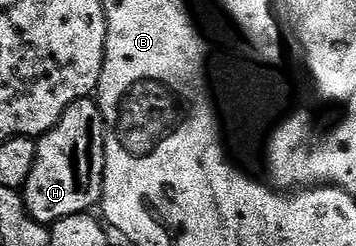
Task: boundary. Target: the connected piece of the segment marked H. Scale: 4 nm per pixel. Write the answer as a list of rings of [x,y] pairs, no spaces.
[[[94,97],[78,98],[57,120],[57,124],[37,142],[37,160],[33,160],[33,172],[22,188],[23,202],[27,213],[44,224],[53,224],[65,216],[77,216],[94,211],[103,201],[103,143],[105,141],[105,123]]]

